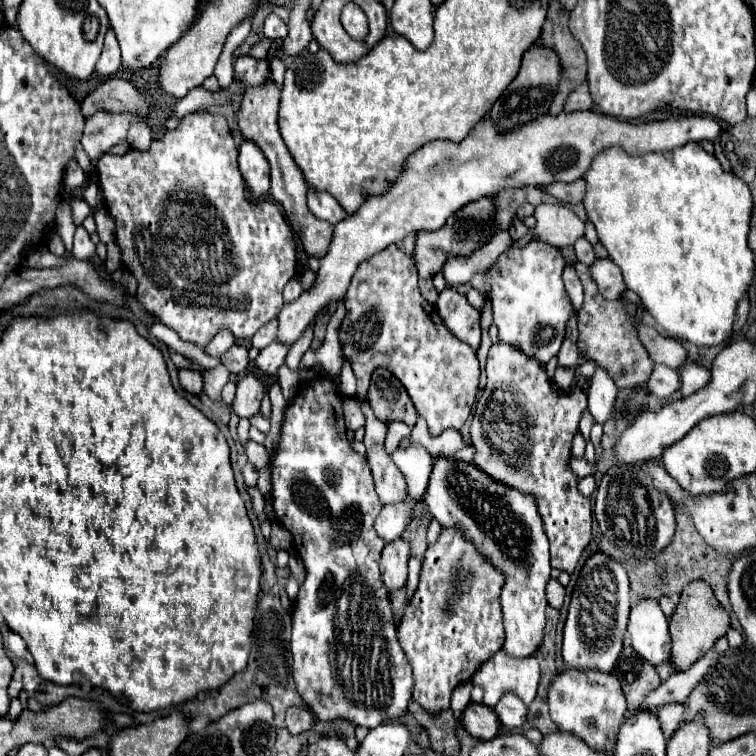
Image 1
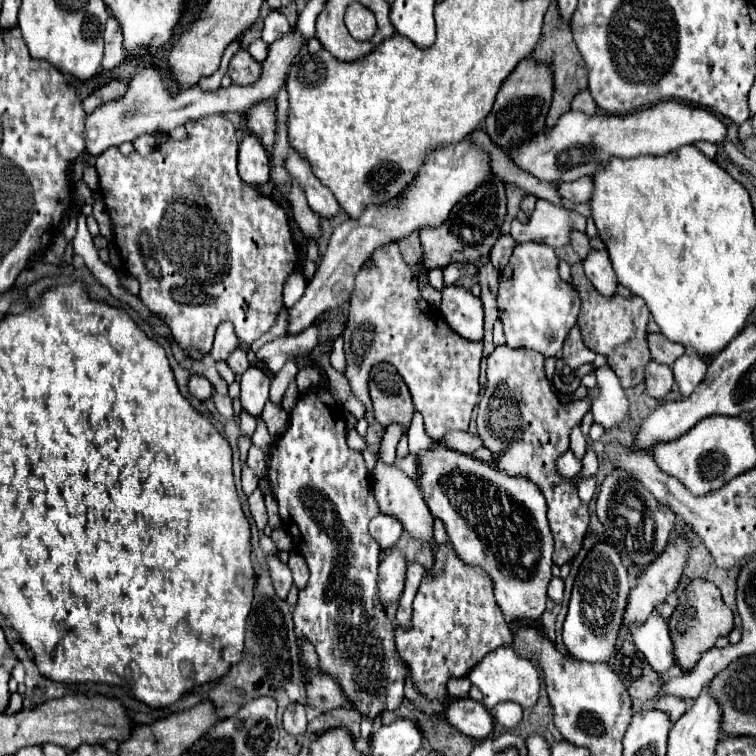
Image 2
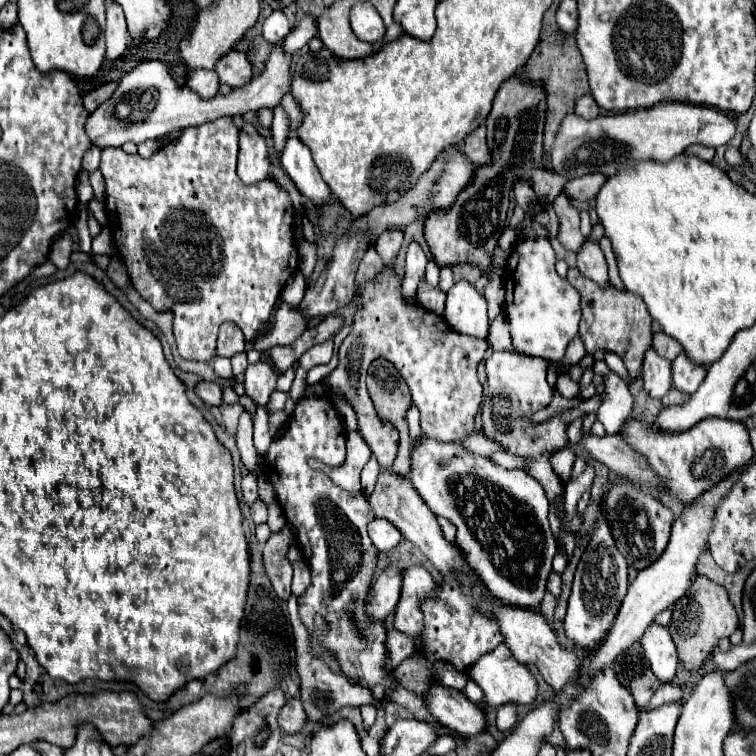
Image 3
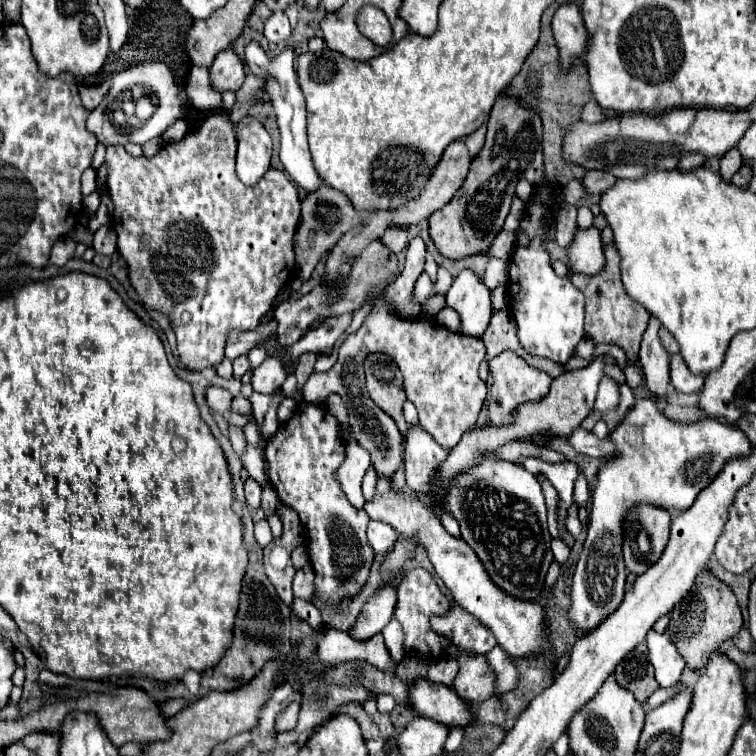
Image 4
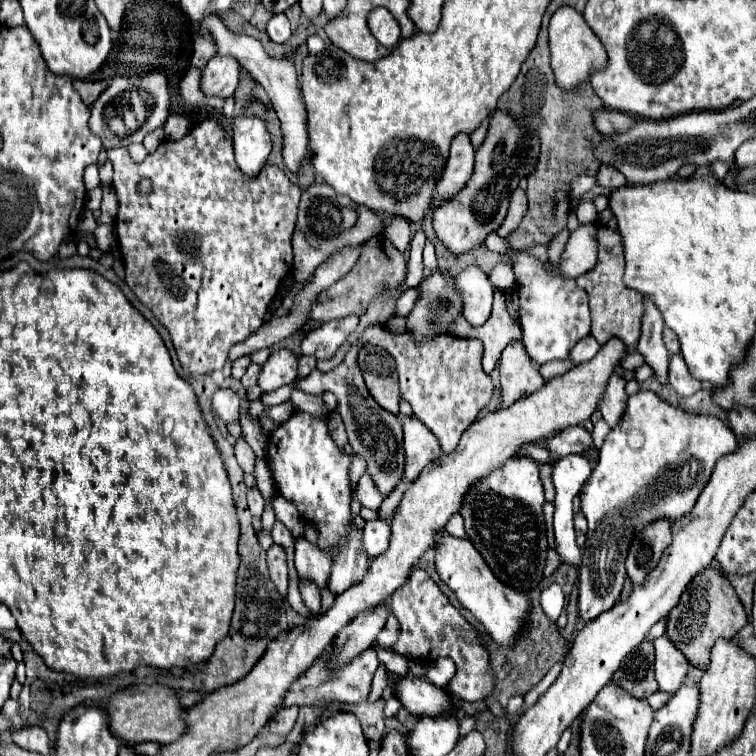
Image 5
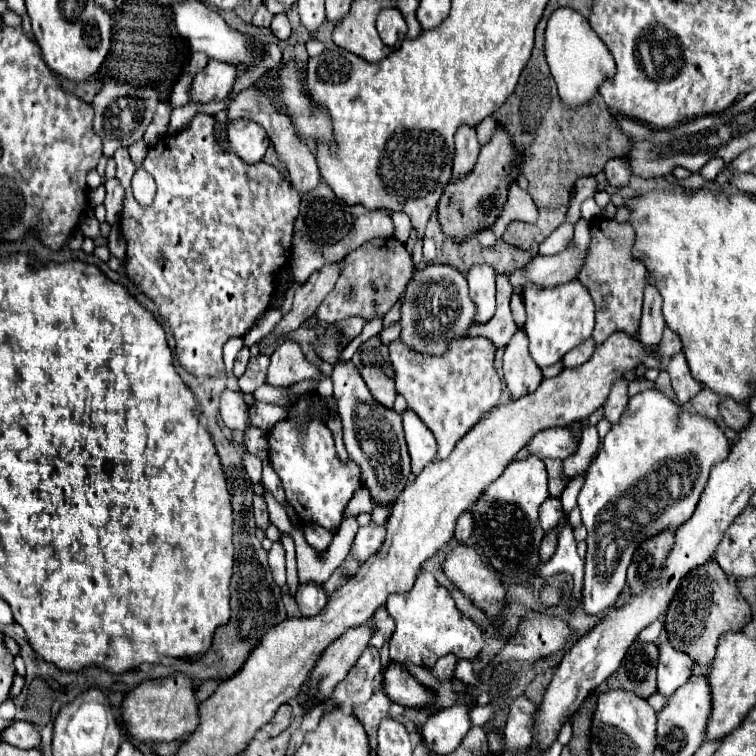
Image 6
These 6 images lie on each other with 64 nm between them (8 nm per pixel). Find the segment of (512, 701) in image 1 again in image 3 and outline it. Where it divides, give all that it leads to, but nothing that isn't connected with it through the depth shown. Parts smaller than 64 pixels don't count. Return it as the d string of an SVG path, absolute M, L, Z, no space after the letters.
M502 704L498 708L498 718L496 718L496 724L502 732L510 730L514 724L516 724L516 706L514 704Z

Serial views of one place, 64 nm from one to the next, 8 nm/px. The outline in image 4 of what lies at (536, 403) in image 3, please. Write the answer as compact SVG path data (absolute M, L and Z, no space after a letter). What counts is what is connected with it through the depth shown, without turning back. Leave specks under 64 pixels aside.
M508 350L508 352L502 352L500 356L496 356L492 362L490 362L490 374L492 374L492 384L490 384L490 422L494 424L504 424L508 422L508 414L522 402L528 402L528 400L538 400L542 398L548 388L550 388L550 382L552 378L542 372L542 370L536 370L532 366L528 366L528 362L524 358L520 358L516 352Z

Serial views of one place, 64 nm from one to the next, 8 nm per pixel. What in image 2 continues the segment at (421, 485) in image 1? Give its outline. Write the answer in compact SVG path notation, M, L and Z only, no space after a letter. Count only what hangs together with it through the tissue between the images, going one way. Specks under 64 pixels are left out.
M408 454L408 458L404 458L404 460L396 460L396 466L398 468L402 468L412 480L416 480L416 476L418 476L418 456L416 454Z

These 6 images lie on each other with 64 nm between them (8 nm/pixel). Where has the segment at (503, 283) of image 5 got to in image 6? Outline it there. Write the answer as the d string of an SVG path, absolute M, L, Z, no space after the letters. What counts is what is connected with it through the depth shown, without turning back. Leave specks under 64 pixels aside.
M580 218L576 222L576 248L566 250L554 256L536 256L532 258L524 268L518 268L510 272L510 282L516 287L517 293L522 294L528 284L534 284L536 288L550 288L556 284L564 284L578 276L578 268L582 264L584 250L590 242L588 234L590 222Z

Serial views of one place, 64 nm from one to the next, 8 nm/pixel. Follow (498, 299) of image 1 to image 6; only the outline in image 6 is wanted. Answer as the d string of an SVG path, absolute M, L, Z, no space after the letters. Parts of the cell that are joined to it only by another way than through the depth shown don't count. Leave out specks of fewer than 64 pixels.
M578 278L546 290L528 288L522 298L528 316L524 330L530 338L530 354L540 368L560 362L566 352L592 338L596 324L596 308L588 288L584 288Z

